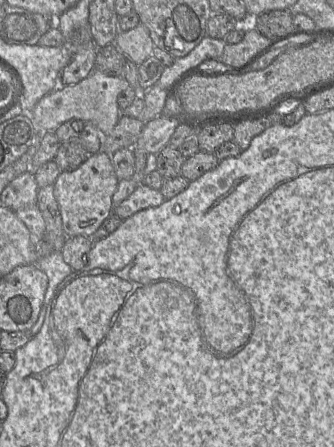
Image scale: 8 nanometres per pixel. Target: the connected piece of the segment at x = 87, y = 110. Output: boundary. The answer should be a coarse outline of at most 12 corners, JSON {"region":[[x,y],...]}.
{"region":[[94,71],[58,86],[30,114],[37,132],[70,120],[111,134],[123,77]]}

